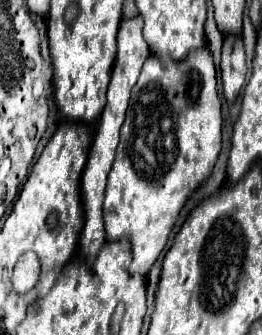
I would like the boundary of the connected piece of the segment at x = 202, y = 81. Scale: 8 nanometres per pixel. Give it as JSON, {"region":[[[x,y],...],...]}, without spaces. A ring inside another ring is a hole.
{"region":[[[207,46],[189,52],[181,62],[161,64],[155,56],[149,56],[143,72],[133,88],[127,118],[121,128],[121,142],[117,158],[109,172],[105,192],[105,238],[107,242],[129,238],[133,260],[129,264],[131,274],[147,276],[153,262],[163,252],[169,234],[187,202],[187,198],[209,178],[217,154],[221,150],[221,100],[217,96],[217,78],[213,58]]]}

